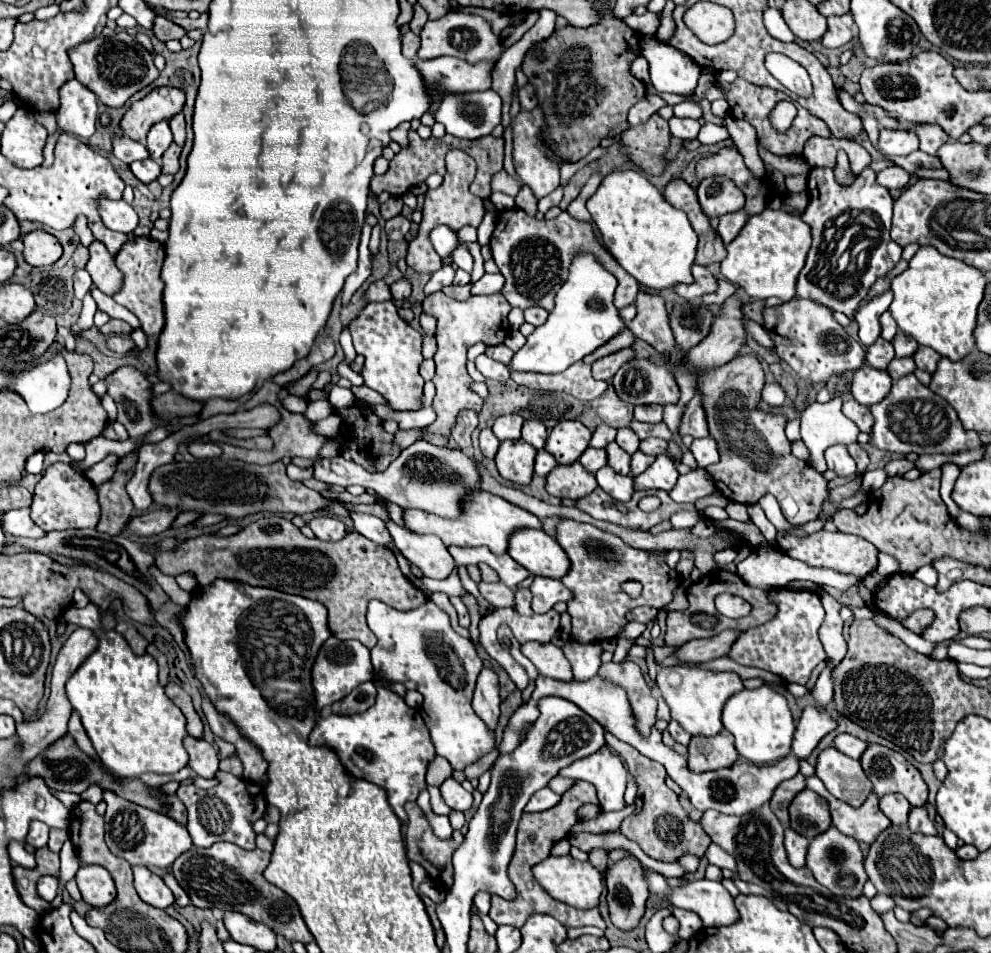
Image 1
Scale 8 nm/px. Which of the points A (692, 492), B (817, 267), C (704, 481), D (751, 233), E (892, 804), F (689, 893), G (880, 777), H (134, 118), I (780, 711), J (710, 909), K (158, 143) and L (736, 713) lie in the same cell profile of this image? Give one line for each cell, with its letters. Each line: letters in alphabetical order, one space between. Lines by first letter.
A C
B
D
E
F J
G
H
I L
K

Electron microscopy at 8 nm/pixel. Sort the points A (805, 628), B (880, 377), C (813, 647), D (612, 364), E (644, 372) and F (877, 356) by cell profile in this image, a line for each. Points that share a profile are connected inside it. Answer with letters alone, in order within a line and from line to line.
A C
B
D
E
F

